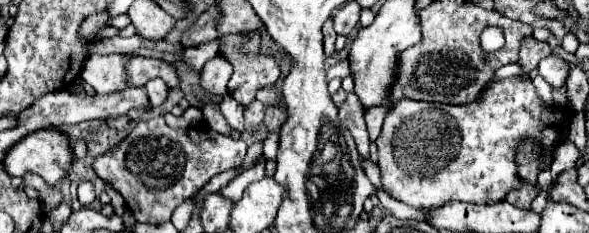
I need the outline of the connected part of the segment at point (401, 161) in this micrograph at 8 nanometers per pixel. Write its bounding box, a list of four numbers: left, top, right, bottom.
[377,77,571,209]

